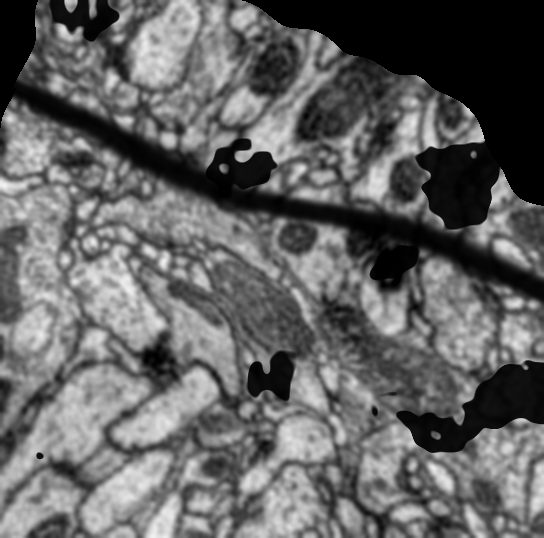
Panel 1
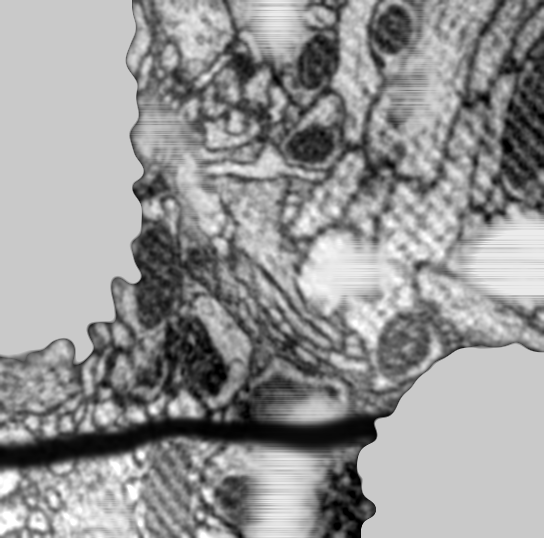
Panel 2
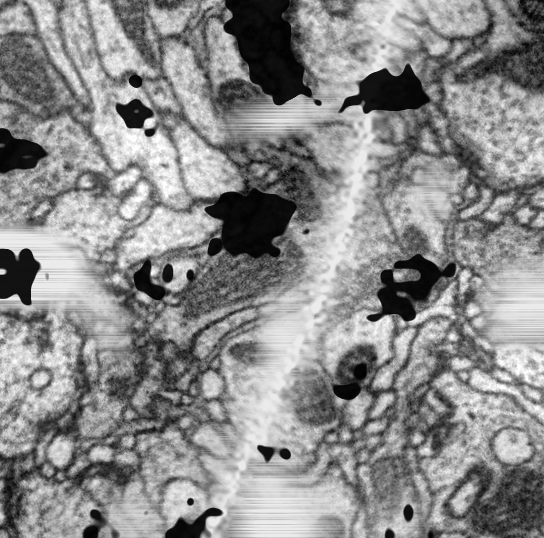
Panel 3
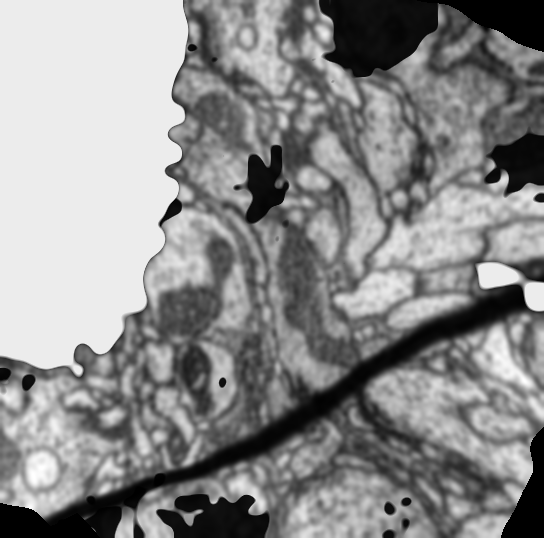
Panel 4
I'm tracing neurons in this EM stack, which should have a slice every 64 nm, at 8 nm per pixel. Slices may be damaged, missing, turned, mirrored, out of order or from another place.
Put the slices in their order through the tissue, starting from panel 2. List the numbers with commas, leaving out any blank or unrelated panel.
2, 4, 3, 1

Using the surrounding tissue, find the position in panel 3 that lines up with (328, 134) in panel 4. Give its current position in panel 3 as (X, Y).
(100, 281)

